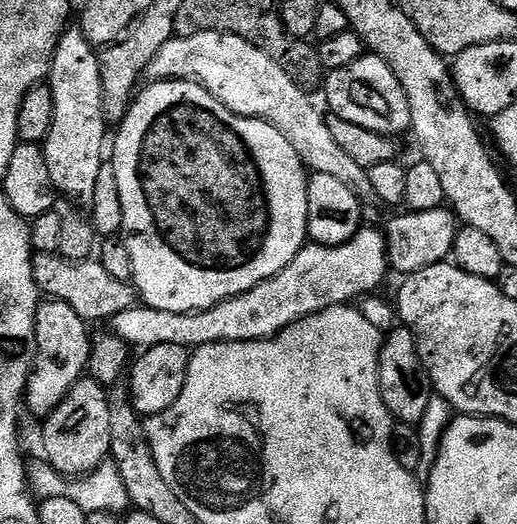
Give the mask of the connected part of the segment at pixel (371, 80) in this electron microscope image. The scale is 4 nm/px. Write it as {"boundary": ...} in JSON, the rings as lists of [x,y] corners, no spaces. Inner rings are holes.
{"boundary":[[[366,55],[360,57],[355,63],[351,63],[342,69],[334,69],[324,78],[323,90],[325,97],[329,100],[332,116],[342,117],[347,123],[355,123],[367,131],[375,131],[382,135],[401,135],[401,132],[412,126],[411,107],[409,100],[399,79],[393,74],[393,69],[382,57]]]}

